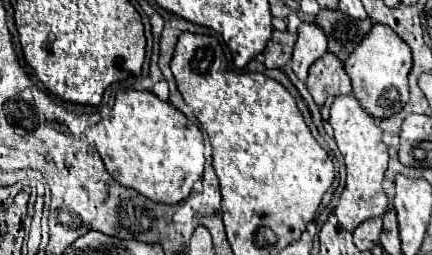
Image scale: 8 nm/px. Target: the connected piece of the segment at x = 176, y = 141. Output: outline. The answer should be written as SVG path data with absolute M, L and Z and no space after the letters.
M151 91L119 93L109 117L95 125L95 147L119 185L135 189L153 203L175 205L183 201L203 175L205 157L199 127Z

